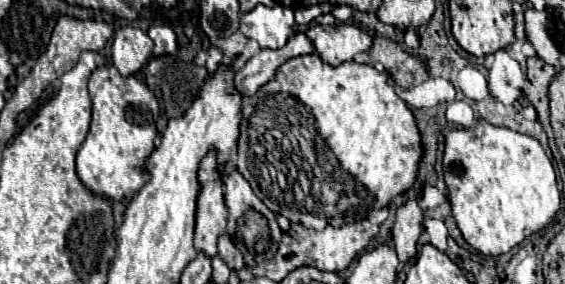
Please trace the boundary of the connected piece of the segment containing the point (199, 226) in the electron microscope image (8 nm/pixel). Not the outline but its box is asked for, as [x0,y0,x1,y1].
[194,148,226,256]

